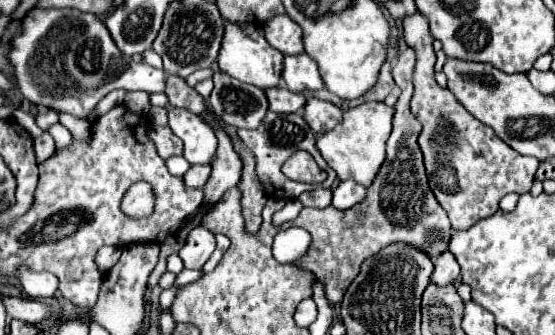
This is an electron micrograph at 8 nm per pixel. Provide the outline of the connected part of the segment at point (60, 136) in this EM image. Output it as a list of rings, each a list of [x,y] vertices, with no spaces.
[[[57,123],[55,127],[51,127],[51,129],[49,129],[49,135],[55,139],[55,147],[57,147],[57,149],[67,149],[67,147],[71,147],[71,143],[73,143],[71,133],[69,133],[61,123]]]

